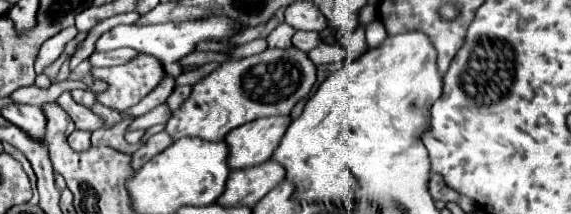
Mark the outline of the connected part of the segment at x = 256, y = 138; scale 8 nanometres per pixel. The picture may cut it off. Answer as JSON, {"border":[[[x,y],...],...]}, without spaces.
{"border":[[[271,116],[247,122],[225,136],[229,144],[231,170],[263,164],[279,146],[283,134],[291,124],[291,116]]]}

